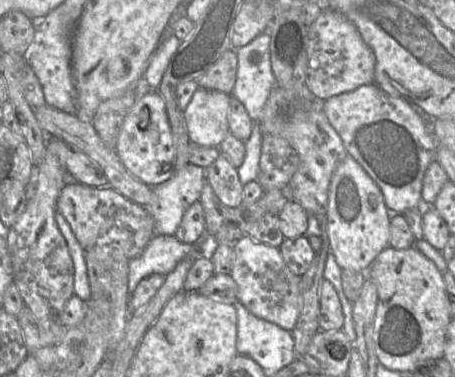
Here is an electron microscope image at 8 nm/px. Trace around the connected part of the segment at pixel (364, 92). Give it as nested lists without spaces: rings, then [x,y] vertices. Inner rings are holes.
[[[374,82],[324,100],[322,109],[348,154],[380,188],[389,211],[404,214],[418,209],[426,171],[436,161],[438,139],[432,132],[434,119],[423,117],[410,101],[391,96]]]

